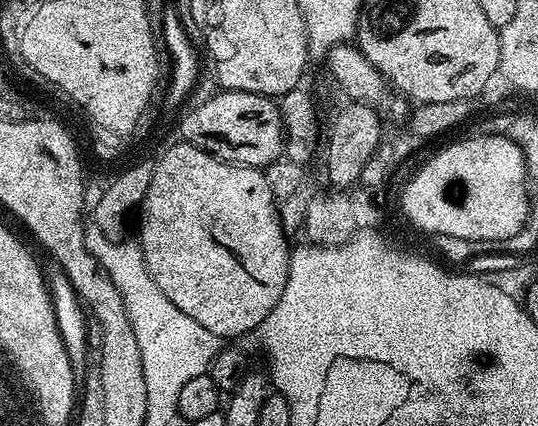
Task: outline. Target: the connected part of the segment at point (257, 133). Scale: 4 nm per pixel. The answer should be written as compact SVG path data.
M220 89L220 94L195 106L179 122L182 141L214 154L224 162L236 162L239 166L266 168L284 153L283 121L278 105L270 97L253 92Z

